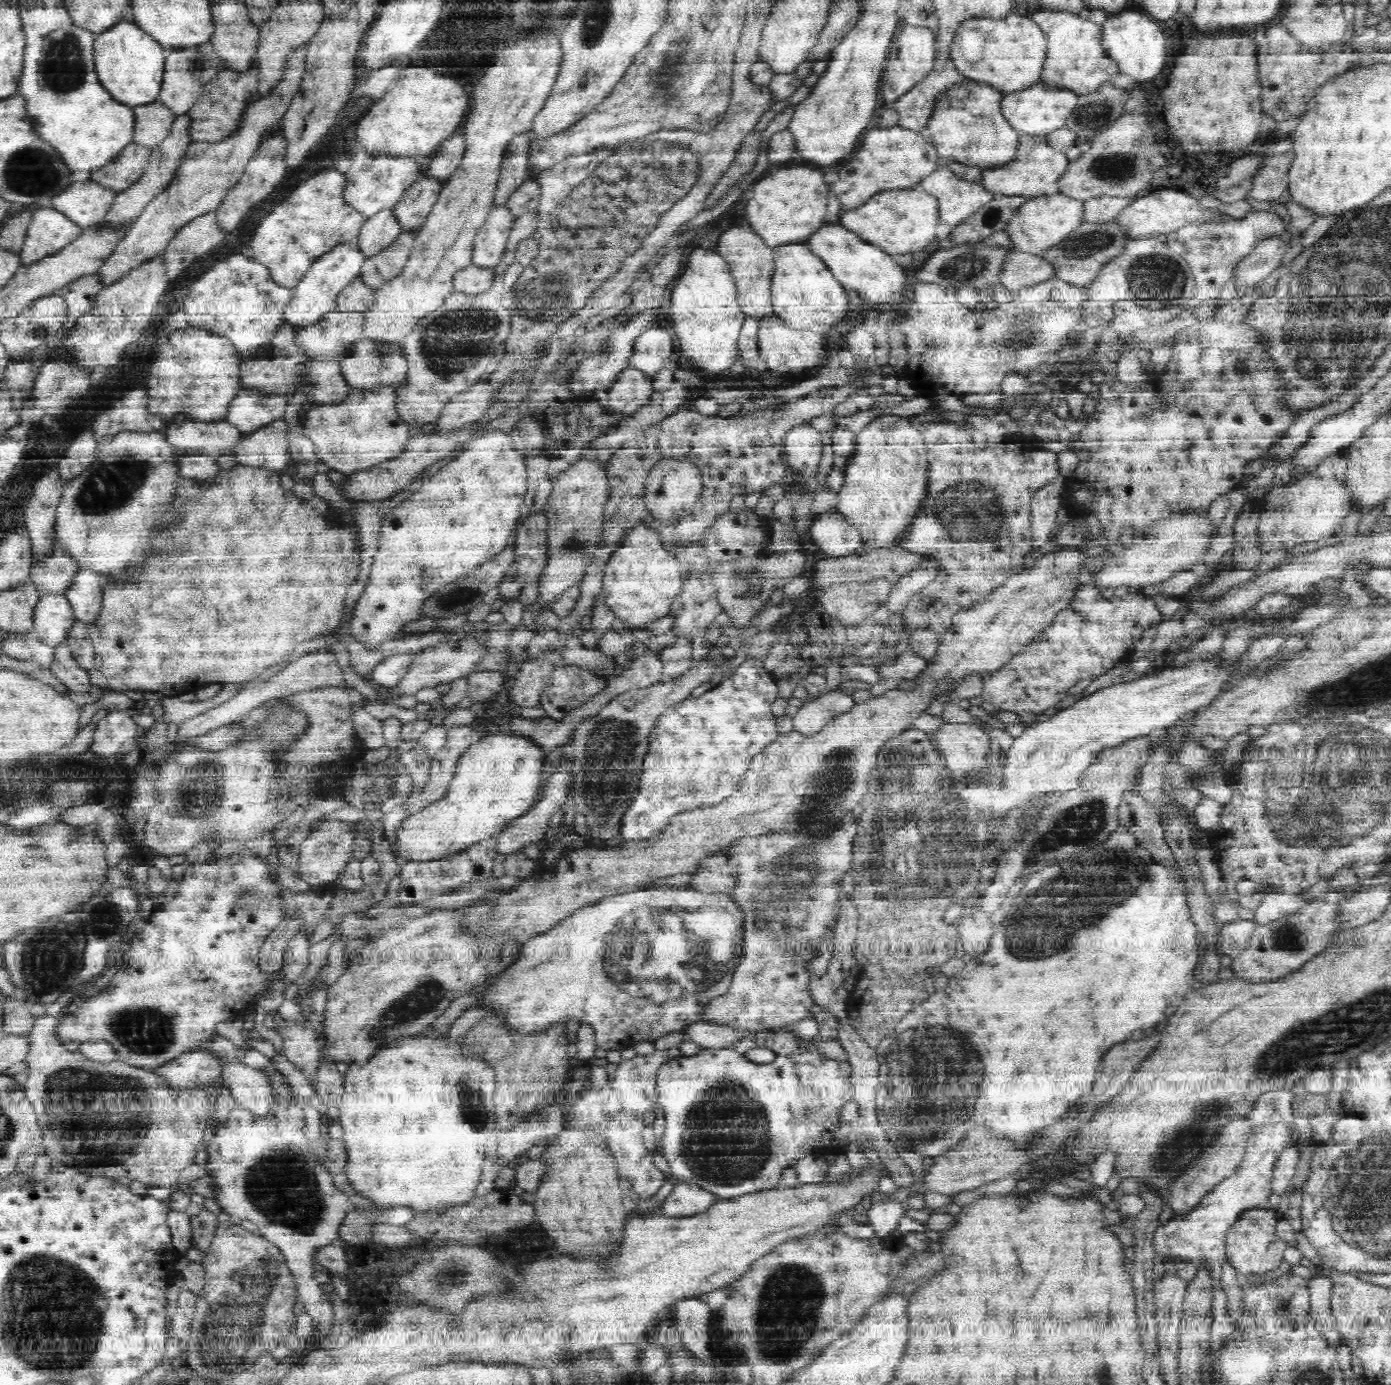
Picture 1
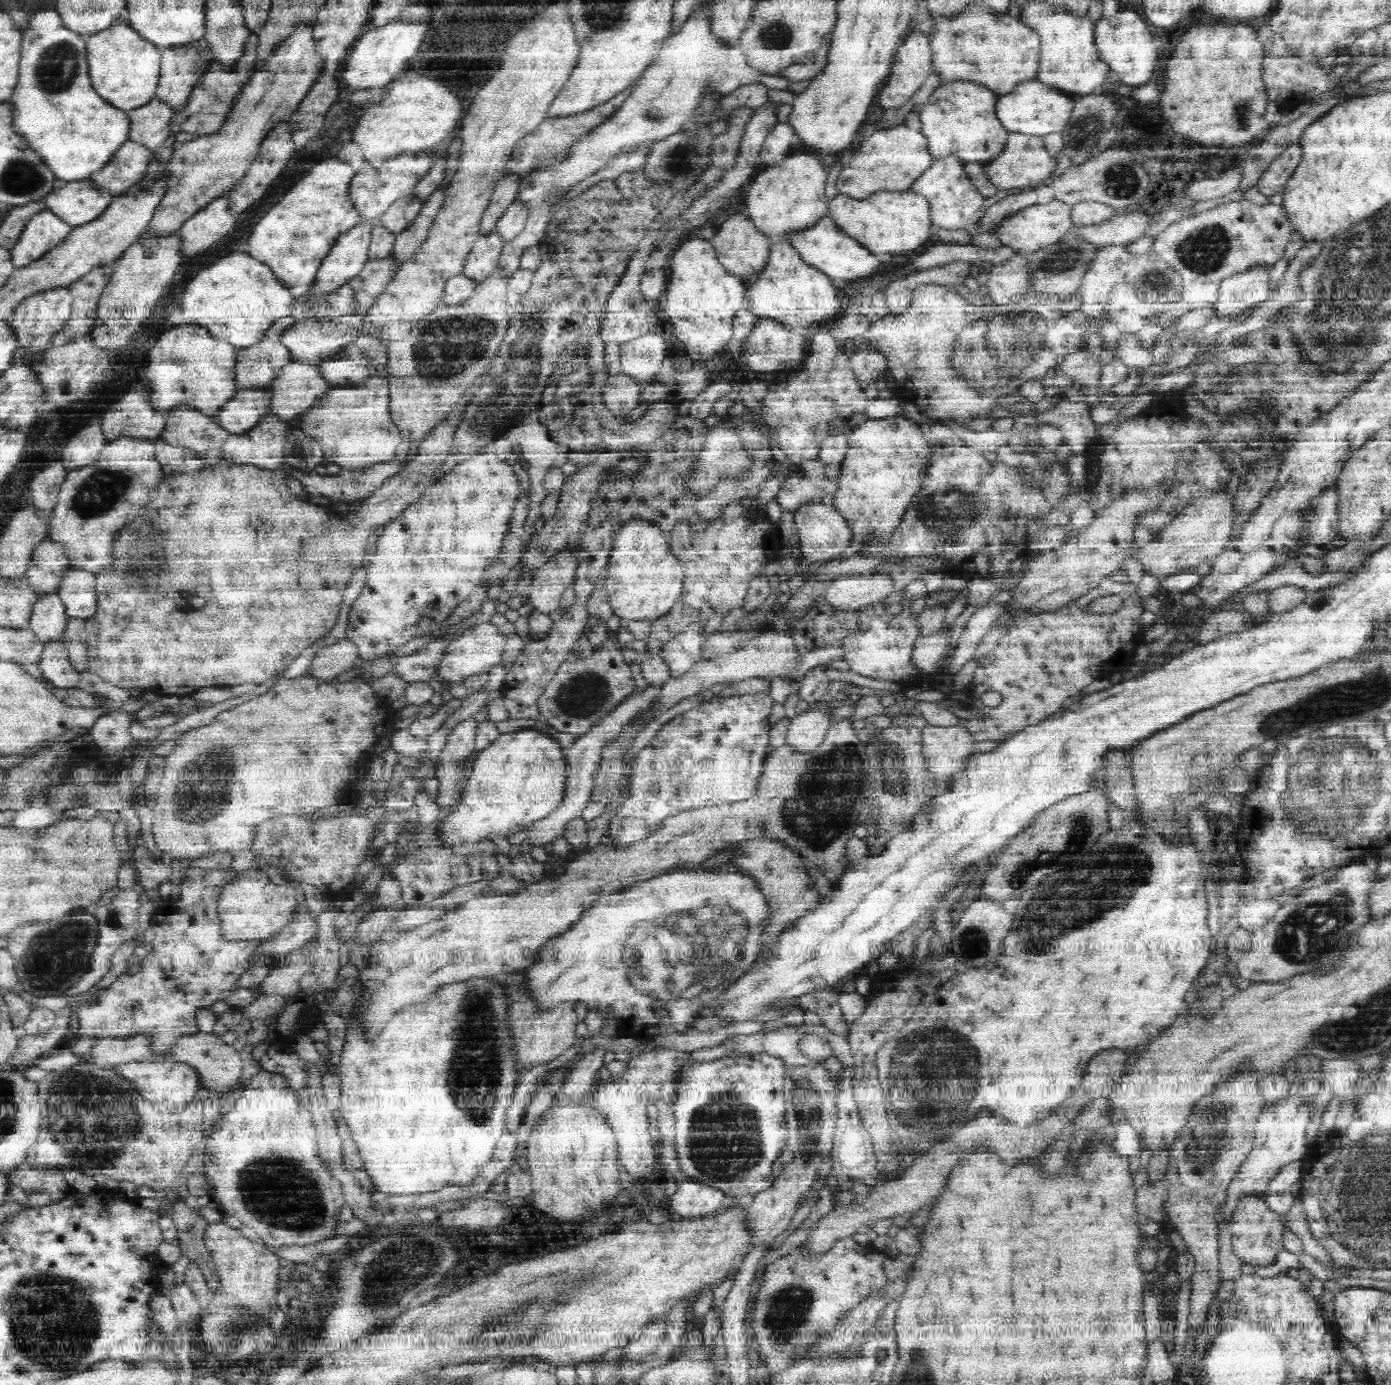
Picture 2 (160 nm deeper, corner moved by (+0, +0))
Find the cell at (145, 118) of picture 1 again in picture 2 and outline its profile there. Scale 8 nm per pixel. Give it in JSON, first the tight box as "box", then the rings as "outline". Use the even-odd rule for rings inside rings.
{"box":[127,98,176,150],"outline":[[[154,98],[144,106],[127,111],[131,131],[130,140],[154,150],[171,133],[172,117],[176,112],[173,106]]]}

